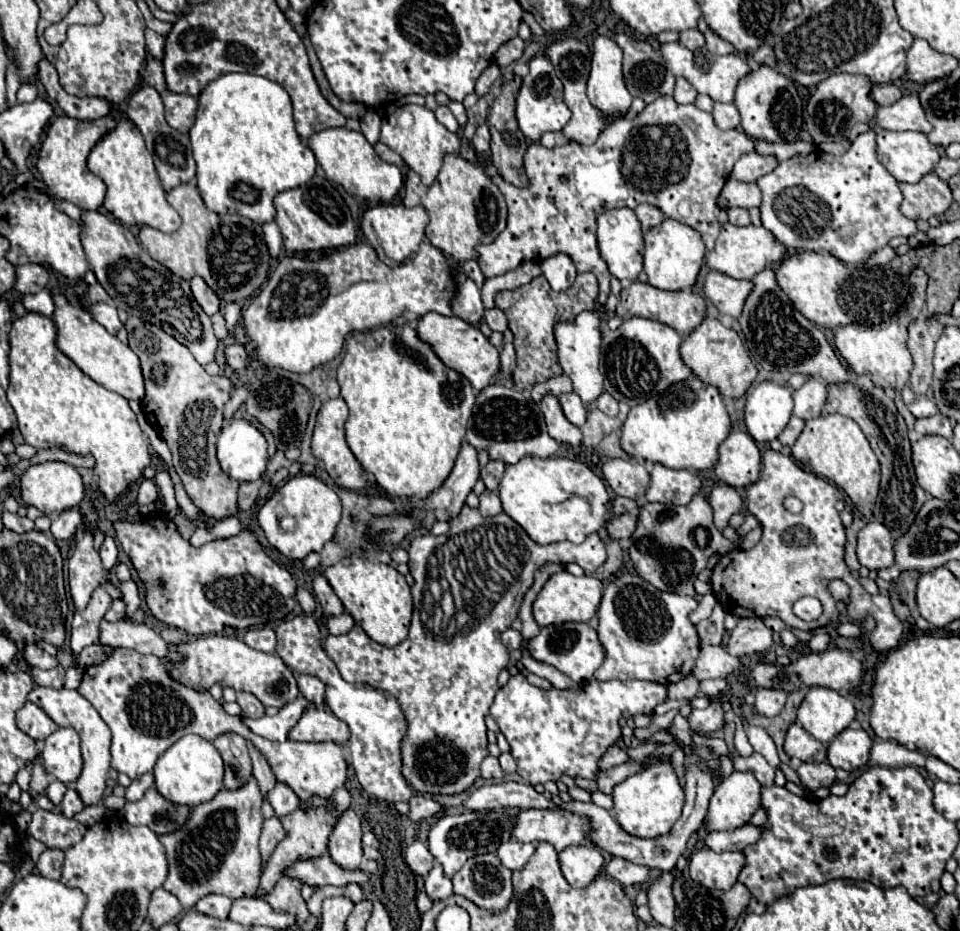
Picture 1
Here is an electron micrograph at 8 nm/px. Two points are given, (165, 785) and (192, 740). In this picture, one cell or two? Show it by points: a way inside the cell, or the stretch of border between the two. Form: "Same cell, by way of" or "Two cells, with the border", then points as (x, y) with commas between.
Same cell, by way of (167, 783), (190, 775)

